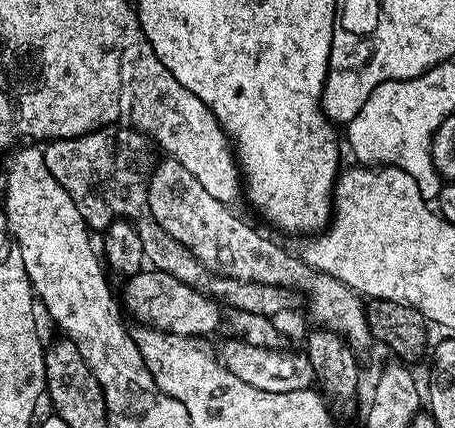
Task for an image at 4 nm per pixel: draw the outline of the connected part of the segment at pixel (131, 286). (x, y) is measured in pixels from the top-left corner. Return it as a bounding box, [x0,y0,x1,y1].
[121,267,220,338]

